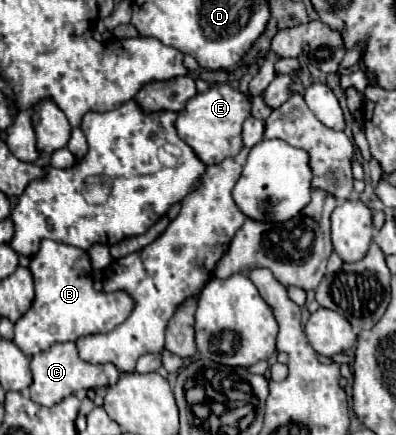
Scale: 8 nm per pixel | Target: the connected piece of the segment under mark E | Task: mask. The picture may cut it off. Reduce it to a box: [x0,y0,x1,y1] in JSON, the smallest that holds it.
[176,84,250,164]

